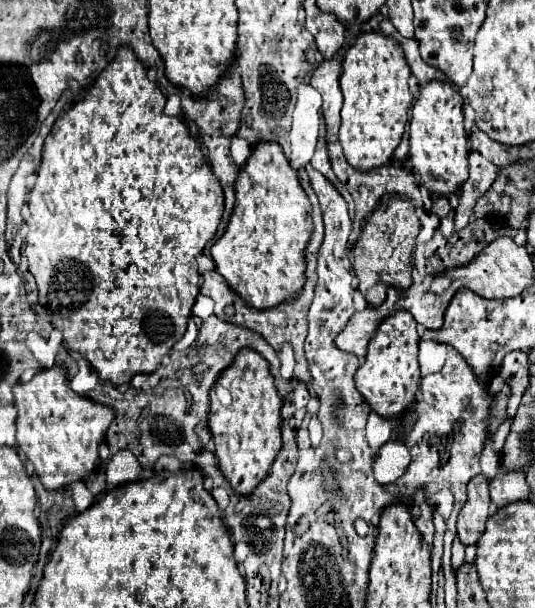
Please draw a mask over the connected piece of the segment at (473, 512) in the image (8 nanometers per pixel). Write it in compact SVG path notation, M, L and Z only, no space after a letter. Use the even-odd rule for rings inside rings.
M483 475L475 477L469 483L467 491L469 491L469 499L463 505L457 519L457 537L465 547L477 543L477 537L481 537L481 531L485 531L485 523L491 509L487 477Z

